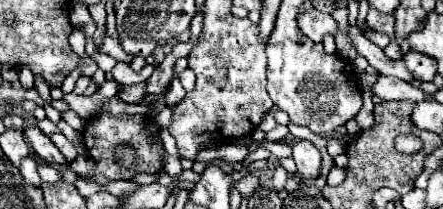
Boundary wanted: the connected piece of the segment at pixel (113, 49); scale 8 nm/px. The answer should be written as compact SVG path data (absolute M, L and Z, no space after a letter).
M106 36L104 38L104 44L98 48L100 52L104 52L104 54L110 54L112 58L116 58L118 62L126 62L126 64L130 64L132 60L134 60L133 56L130 54L126 54L124 50L122 50L122 46L120 46L120 42L116 42L114 38L110 38L110 36Z

